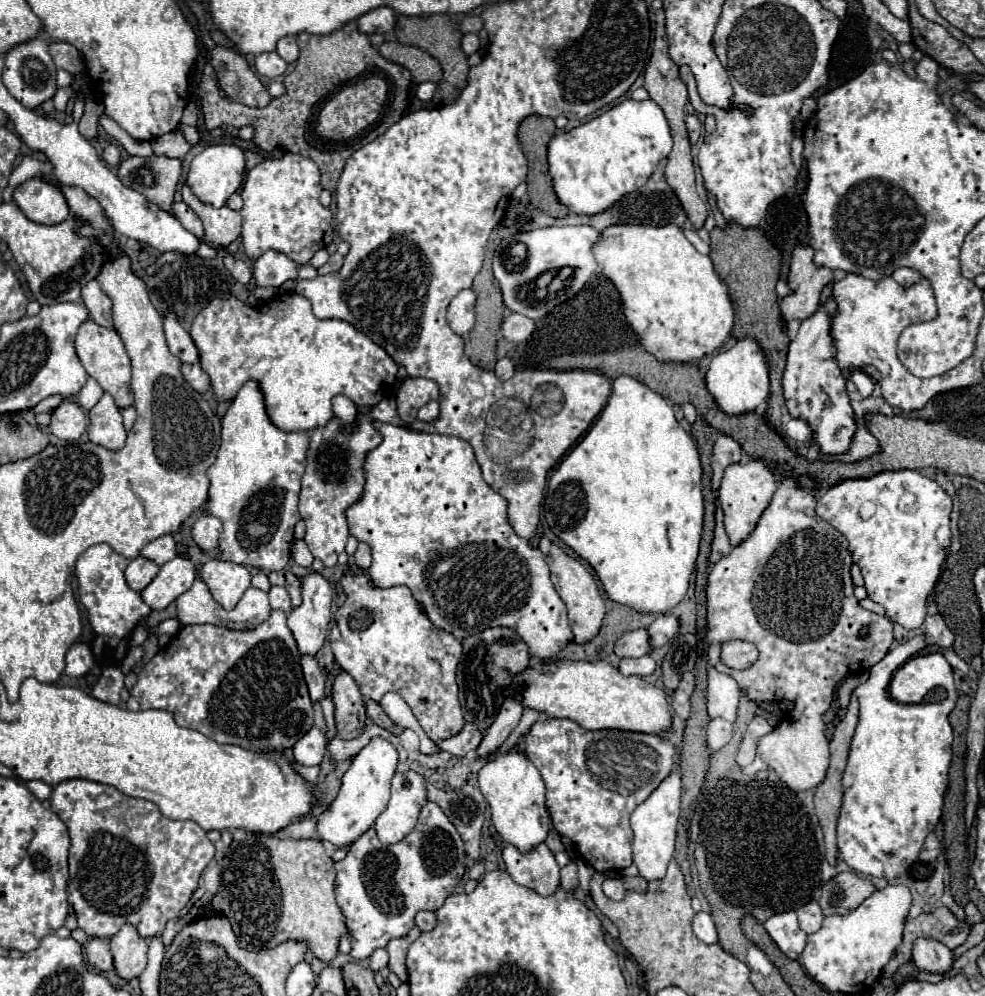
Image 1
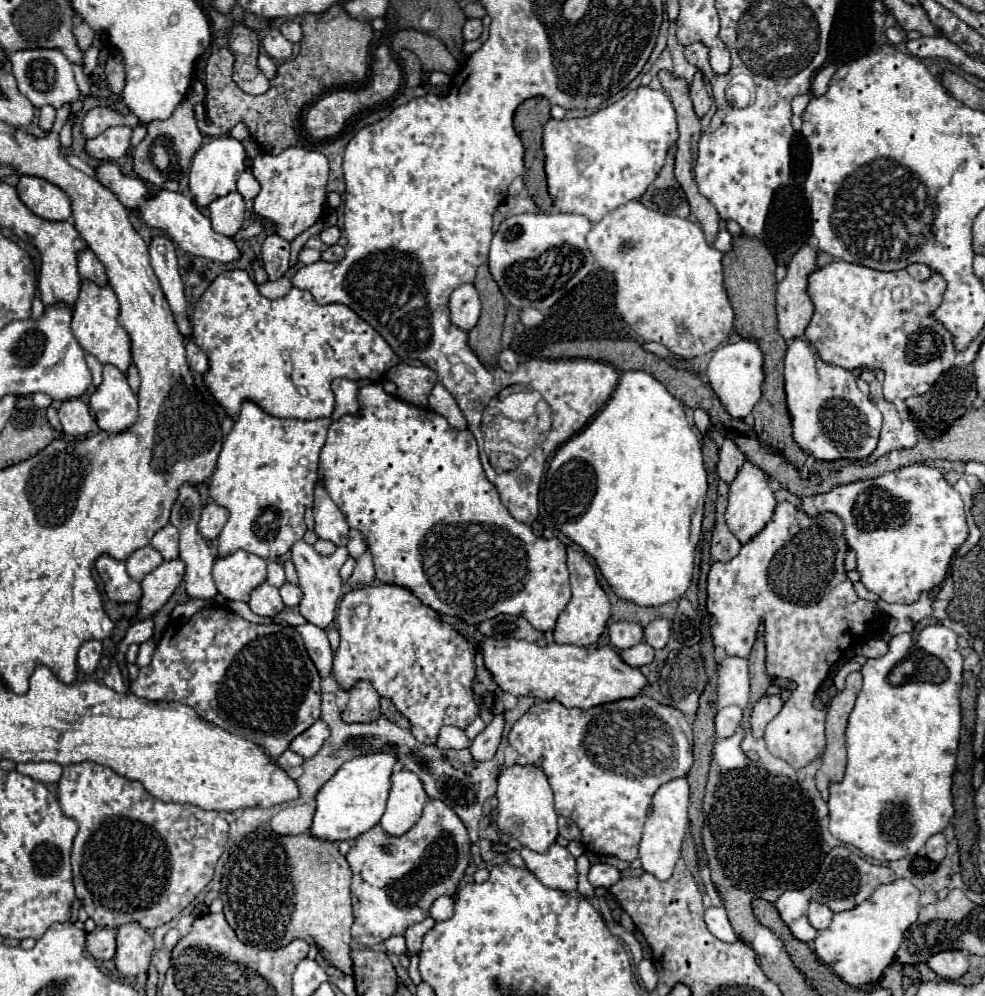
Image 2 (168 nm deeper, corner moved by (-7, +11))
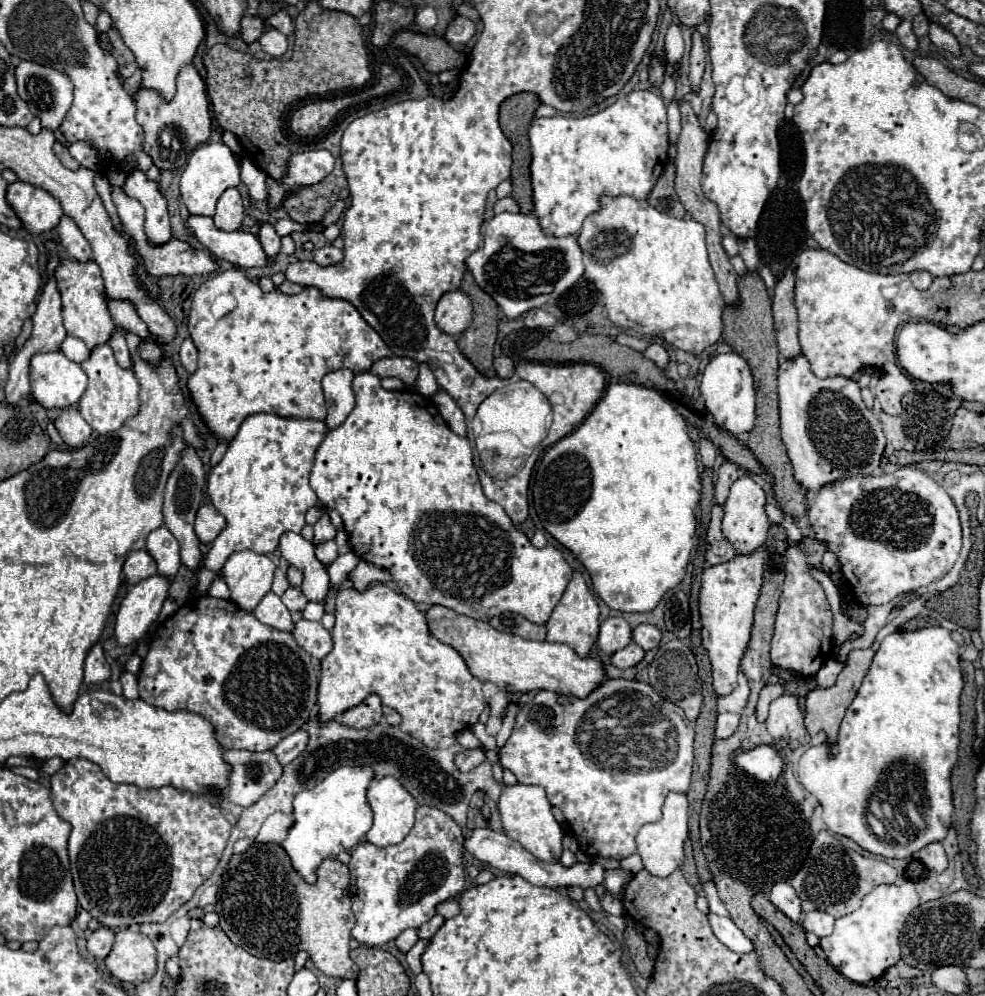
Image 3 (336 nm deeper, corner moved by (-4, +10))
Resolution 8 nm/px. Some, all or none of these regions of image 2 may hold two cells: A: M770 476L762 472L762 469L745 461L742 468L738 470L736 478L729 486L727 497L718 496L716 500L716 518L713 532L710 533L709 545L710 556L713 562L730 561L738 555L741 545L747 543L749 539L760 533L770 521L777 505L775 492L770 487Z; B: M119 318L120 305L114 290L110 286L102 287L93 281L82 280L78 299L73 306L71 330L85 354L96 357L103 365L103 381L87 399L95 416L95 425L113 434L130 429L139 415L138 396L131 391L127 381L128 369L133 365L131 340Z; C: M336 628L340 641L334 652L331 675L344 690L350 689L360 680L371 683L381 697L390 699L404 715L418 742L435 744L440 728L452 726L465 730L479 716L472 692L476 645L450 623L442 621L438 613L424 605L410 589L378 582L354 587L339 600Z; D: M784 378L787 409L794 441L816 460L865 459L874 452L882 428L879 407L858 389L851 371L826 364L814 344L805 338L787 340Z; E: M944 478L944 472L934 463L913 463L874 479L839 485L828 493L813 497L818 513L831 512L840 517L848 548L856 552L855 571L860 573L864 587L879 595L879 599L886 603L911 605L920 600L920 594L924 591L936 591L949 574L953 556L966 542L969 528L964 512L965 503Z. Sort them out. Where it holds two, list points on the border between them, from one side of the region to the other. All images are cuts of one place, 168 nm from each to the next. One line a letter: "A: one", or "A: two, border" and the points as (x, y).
A: two, border (727, 497), (724, 520), (729, 530), (742, 544)
B: two, border (103, 366), (105, 364), (112, 364), (126, 376)
C: one
D: one
E: one

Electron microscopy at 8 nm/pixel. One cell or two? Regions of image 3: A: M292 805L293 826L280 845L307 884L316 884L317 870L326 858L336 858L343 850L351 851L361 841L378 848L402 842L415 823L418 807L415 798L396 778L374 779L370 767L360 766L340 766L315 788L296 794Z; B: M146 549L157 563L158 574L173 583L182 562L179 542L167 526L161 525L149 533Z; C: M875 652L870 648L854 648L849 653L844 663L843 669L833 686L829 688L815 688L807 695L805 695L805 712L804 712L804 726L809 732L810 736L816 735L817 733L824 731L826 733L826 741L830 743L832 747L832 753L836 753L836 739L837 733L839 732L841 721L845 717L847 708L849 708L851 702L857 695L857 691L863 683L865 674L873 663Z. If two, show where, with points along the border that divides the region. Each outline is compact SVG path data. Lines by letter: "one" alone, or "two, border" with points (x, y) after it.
A: two, border (374, 779), (365, 793), (372, 814), (372, 823), (364, 840)
B: one
C: one

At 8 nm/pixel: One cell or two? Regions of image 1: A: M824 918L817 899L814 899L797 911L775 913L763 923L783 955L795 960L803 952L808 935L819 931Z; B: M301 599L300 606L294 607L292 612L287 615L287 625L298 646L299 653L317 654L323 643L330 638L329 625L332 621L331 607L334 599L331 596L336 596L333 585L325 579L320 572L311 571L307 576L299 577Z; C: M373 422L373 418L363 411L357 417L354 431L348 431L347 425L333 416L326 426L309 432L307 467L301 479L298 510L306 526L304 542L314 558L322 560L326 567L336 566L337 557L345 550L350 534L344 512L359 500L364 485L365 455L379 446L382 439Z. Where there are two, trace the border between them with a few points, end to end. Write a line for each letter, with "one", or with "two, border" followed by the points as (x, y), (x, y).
A: two, border (796, 911), (798, 926), (807, 935)
B: one
C: one

